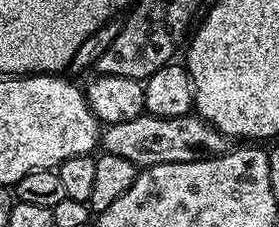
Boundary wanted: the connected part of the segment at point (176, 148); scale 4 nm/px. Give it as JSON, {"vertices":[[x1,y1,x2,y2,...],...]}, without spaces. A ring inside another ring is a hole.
{"vertices":[[195,115,187,117,150,117,130,119,126,123,114,123,102,133,103,152,122,155,137,167,147,167,158,163,190,163,201,161,203,157,220,157,229,152,230,138,210,123]]}

